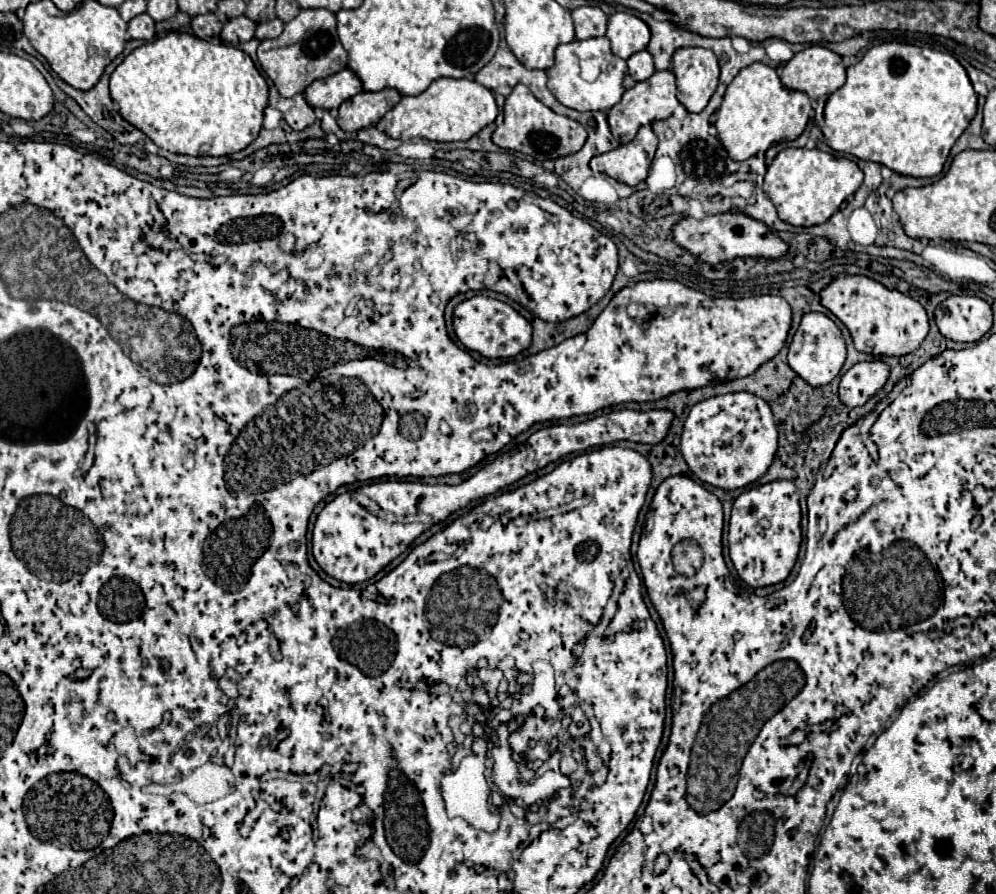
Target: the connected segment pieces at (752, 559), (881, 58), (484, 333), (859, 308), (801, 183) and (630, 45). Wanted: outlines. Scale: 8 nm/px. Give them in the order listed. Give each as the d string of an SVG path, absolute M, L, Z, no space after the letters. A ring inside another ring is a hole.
M792 481L756 485L734 501L728 529L728 551L740 579L750 587L782 583L798 559L800 541L800 503L798 489Z
M882 43L868 49L860 63L848 67L846 83L826 101L821 131L826 143L830 143L828 147L834 151L886 165L900 175L934 177L942 173L952 145L970 125L976 111L978 95L966 69L956 61L956 57L929 46Z
M476 295L472 299L462 301L454 311L454 331L458 339L472 351L488 357L488 359L510 359L522 353L532 343L532 325L526 317L522 317L510 305Z
M864 275L834 277L820 291L820 305L848 327L856 349L868 355L908 355L916 351L928 335L928 315L918 301L896 289L890 291Z
M784 149L768 167L762 189L772 199L784 223L810 227L826 223L840 205L858 191L862 177L864 173L860 167L846 157L836 157L820 149Z
M614 13L608 19L606 37L610 39L612 53L628 59L630 55L646 49L650 41L650 27L632 13Z

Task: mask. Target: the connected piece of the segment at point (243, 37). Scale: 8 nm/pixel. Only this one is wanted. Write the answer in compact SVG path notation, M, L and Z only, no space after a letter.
M236 17L236 19L230 19L224 29L222 29L222 39L230 45L240 45L240 43L246 43L254 37L254 31L256 31L256 23L248 17Z

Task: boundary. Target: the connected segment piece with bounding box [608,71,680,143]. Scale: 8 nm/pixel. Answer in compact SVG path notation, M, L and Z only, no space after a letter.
M656 71L650 79L636 83L632 89L626 89L626 93L622 95L622 101L608 111L608 125L610 125L610 131L616 141L630 143L642 125L650 125L652 121L668 119L678 105L680 103L676 99L674 73L672 71Z

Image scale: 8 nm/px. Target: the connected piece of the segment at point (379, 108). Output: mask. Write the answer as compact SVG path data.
M382 89L376 93L362 91L340 105L338 125L342 131L360 131L376 125L402 95L396 89Z

